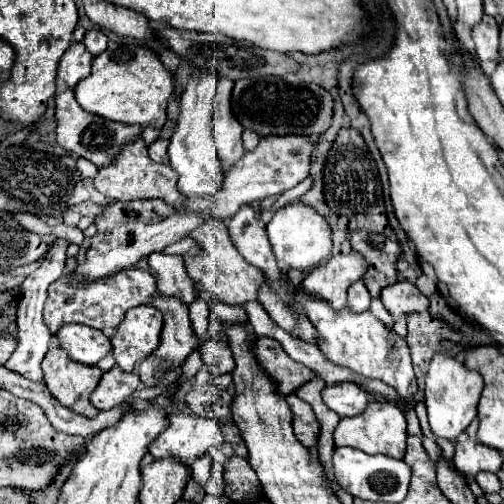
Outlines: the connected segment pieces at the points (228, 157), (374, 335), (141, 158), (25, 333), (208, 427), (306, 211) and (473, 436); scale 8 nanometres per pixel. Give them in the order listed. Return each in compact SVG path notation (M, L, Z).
M217 77L217 93L213 101L213 141L219 155L219 161L225 171L245 155L245 147L241 143L241 123L233 117L229 97L233 91L233 81L225 77Z
M301 301L303 313L311 319L311 323L319 331L319 349L327 359L331 359L337 365L345 365L351 371L369 377L369 379L381 379L383 383L391 385L403 399L413 399L417 391L413 365L411 365L411 353L403 337L399 337L391 327L381 323L371 311L353 313L349 307L335 311L325 305L325 301Z
M131 141L123 147L121 155L115 159L113 165L99 169L97 177L93 179L93 185L99 193L111 199L119 201L135 201L135 199L165 199L165 203L173 205L173 209L183 211L185 209L185 197L177 189L175 171L169 165L159 165L149 159L147 145L139 141Z
M57 239L57 243L53 245L53 249L49 251L47 259L41 263L39 269L35 269L25 281L23 281L23 299L19 301L17 307L17 337L19 337L19 347L15 349L15 353L11 355L11 359L5 363L5 367L13 373L19 373L31 381L43 383L43 371L41 371L41 361L49 349L51 343L51 333L43 323L43 305L47 299L47 287L57 281L57 277L61 277L63 269L65 269L65 249L67 249L67 241L65 239Z
M173 413L167 421L169 427L149 443L149 453L155 459L171 455L191 465L199 455L223 443L223 433L213 419Z
M289 203L279 211L275 211L271 221L267 223L267 235L273 245L277 263L281 267L293 267L305 271L325 261L331 253L331 229L327 219L305 203Z
M473 419L471 425L457 437L453 463L465 475L477 475L479 471L497 473L501 469L501 453L497 449L489 449L489 445L481 445L477 441L479 421Z

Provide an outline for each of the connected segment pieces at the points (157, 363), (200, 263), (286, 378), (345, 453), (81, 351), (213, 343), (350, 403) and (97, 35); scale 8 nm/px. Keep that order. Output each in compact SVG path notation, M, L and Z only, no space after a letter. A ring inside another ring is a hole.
M161 293L153 295L153 305L163 313L165 317L165 325L163 325L163 333L161 333L161 343L159 347L155 349L155 353L145 359L139 367L139 377L143 381L145 387L155 387L157 381L155 381L155 375L161 371L161 369L173 369L173 365L183 365L185 359L189 357L191 351L195 351L199 347L199 339L195 337L193 329L191 329L191 321L189 321L189 311L185 309L185 305L175 299L175 297L165 297Z
M209 217L203 221L203 225L199 229L193 229L193 233L187 233L187 237L191 237L197 247L199 247L199 255L183 255L185 261L185 269L187 275L203 285L215 299L229 303L229 305L243 305L247 301L257 299L257 291L261 287L263 273L259 269L255 269L253 265L249 265L241 253L235 249L235 245L229 239L229 233L225 229L223 221L217 221L215 217Z
M259 337L255 343L255 355L261 367L269 373L269 377L277 383L281 393L295 393L297 387L305 385L315 377L315 371L293 361L283 351L281 343L271 337Z
M337 447L333 455L333 471L337 477L337 483L349 491L353 497L367 499L367 501L387 501L387 503L399 503L405 499L405 493L409 489L411 471L405 461L385 457L385 455L367 455L353 447Z
M63 325L57 331L59 347L79 363L97 365L111 351L111 341L97 329L89 329L85 325Z
M207 339L201 347L201 359L205 363L205 367L213 373L213 375L223 375L223 373L231 373L235 367L233 355L227 347L227 343L223 339Z
M339 383L339 385L327 385L323 389L323 401L337 415L353 417L357 413L363 413L365 405L369 403L369 395L355 383Z
M93 29L93 31L85 33L83 43L85 43L85 47L89 49L91 55L99 55L99 53L103 53L107 49L107 35L103 31Z

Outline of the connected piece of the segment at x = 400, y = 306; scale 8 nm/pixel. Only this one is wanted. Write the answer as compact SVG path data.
M397 281L385 287L381 293L381 301L395 317L425 311L429 307L429 299L409 281Z

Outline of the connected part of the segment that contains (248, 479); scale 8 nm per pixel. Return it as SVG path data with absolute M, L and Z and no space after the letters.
M231 457L225 463L225 495L235 503L255 501L259 489L257 475L243 457Z

